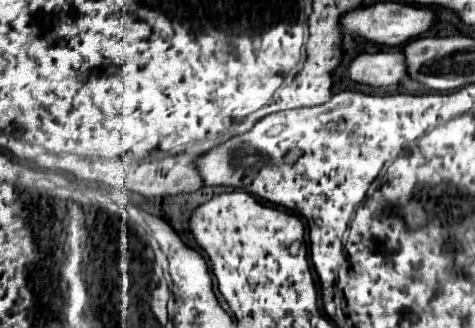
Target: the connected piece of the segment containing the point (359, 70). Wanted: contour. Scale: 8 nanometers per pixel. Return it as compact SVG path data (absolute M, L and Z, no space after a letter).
M402 50L360 54L348 66L348 76L368 86L392 86L408 76Z

